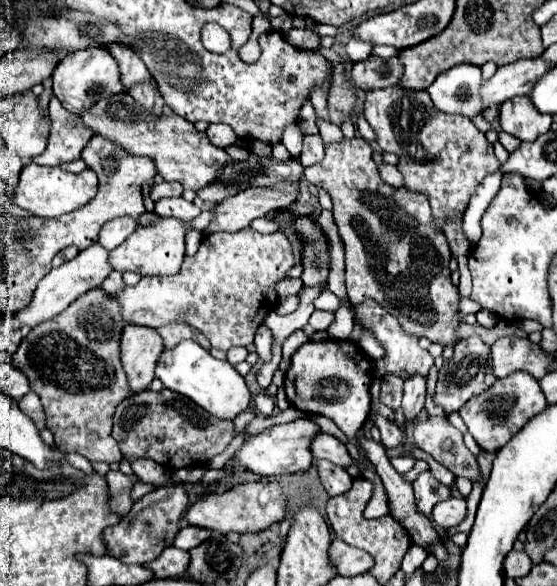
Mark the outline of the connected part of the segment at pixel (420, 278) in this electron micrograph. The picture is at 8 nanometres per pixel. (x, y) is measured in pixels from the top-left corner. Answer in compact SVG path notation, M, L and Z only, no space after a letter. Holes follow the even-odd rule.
M343 139L343 143L325 147L325 159L321 163L305 169L305 179L323 187L333 199L333 217L345 243L345 285L349 301L359 305L365 299L375 299L399 319L407 335L415 335L417 339L427 337L431 343L443 347L455 345L461 323L461 295L451 281L447 237L435 227L427 197L383 183L371 155L373 149L365 139ZM373 235L387 249L387 255ZM389 263L393 265L391 271Z

